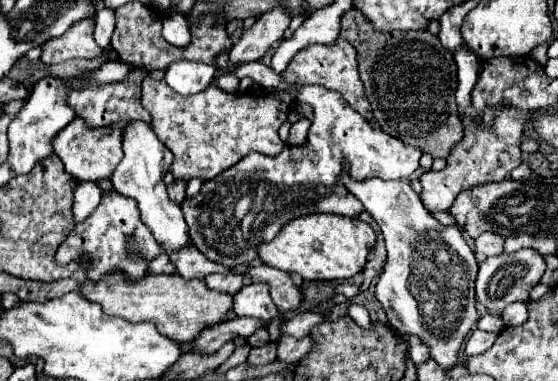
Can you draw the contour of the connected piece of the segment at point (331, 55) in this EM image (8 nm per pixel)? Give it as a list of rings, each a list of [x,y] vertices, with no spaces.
[[[339,37],[333,43],[327,45],[309,45],[305,49],[301,49],[291,63],[287,65],[285,73],[283,73],[285,81],[301,81],[301,83],[315,83],[315,85],[323,85],[327,89],[339,91],[343,95],[343,99],[361,113],[361,117],[365,119],[373,119],[371,113],[371,105],[365,97],[365,89],[363,89],[363,81],[359,79],[359,71],[357,71],[357,59],[355,59],[355,47],[351,43],[347,43],[343,37]]]

